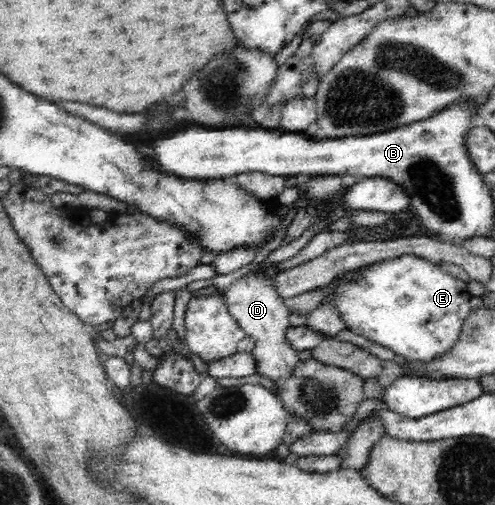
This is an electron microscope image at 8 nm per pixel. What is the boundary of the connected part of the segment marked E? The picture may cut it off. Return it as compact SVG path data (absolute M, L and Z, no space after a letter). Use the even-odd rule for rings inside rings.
M413 254L387 258L355 269L359 269L359 276L353 282L337 284L323 296L320 305L330 304L344 322L345 329L384 346L395 355L403 356L409 363L429 362L447 352L455 344L464 326L464 320L472 310L469 300L473 295L467 290L468 282L447 274L438 264Z

